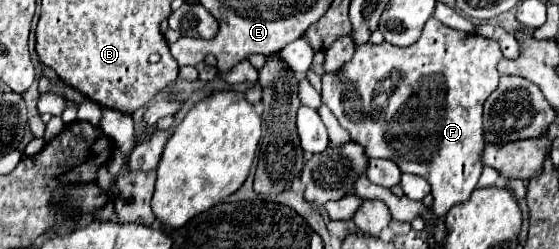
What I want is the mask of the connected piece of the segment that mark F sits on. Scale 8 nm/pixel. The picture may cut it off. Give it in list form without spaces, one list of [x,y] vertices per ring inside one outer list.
[[[431,17],[431,19],[425,23],[419,41],[417,41],[415,45],[411,45],[411,47],[393,47],[393,45],[389,45],[389,43],[385,43],[385,41],[383,41],[381,45],[373,45],[373,43],[357,45],[353,59],[347,61],[337,73],[323,73],[323,77],[321,77],[321,101],[331,109],[331,113],[337,117],[337,121],[341,123],[341,127],[351,133],[351,139],[365,149],[365,155],[367,155],[367,157],[391,159],[391,161],[401,169],[401,173],[415,173],[415,175],[425,177],[425,179],[431,183],[431,189],[433,189],[431,193],[433,193],[433,197],[435,197],[435,205],[431,207],[431,211],[433,211],[433,221],[437,221],[437,219],[445,217],[445,213],[447,213],[453,205],[467,201],[469,195],[473,193],[473,189],[477,187],[479,177],[481,177],[481,169],[483,169],[481,151],[483,151],[483,147],[485,147],[483,127],[481,127],[481,115],[483,115],[483,103],[485,103],[485,99],[487,99],[487,97],[497,89],[497,85],[499,85],[497,63],[499,63],[501,57],[503,57],[503,53],[501,53],[497,41],[487,39],[487,37],[481,37],[481,35],[473,35],[473,33],[455,31],[455,29],[443,25],[441,21],[437,21],[435,17]]]

